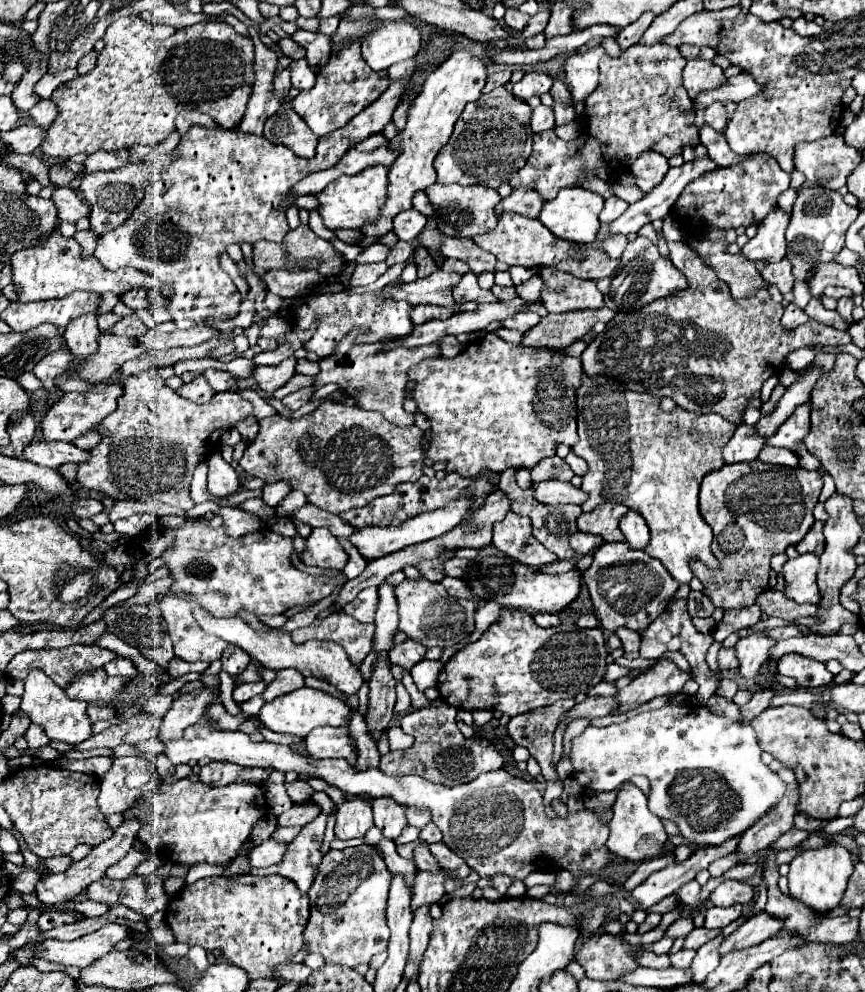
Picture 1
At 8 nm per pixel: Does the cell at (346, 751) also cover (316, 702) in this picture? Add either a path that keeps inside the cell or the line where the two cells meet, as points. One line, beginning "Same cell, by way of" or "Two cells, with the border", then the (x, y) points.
Two cells, with the border (304, 740), (305, 737), (313, 729), (319, 727), (347, 726)

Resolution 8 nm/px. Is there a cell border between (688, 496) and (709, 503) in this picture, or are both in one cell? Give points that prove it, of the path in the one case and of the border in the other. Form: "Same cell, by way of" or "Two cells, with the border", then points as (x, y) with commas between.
Two cells, with the border (716, 558), (711, 551), (713, 530), (700, 514), (699, 489), (706, 474), (711, 474), (714, 470), (720, 470), (726, 464)

